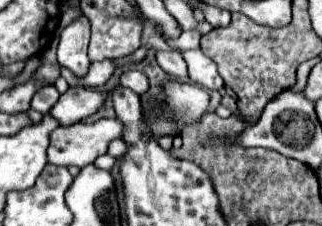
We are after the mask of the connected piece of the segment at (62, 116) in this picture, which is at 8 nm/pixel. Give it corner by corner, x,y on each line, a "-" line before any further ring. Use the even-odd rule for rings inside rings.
69,87
67,93
59,97
59,101
51,107
49,115
55,117
63,127
81,121
87,115
93,115
103,105
105,93
97,93
85,87

